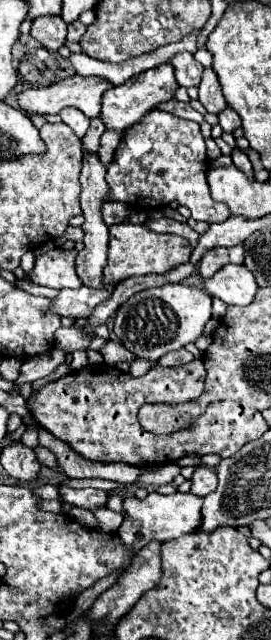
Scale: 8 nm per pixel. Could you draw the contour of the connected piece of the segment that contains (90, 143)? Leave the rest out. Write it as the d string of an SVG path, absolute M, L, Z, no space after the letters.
M97 117L97 119L91 119L91 127L89 131L85 133L85 137L81 139L81 149L87 151L87 153L97 153L99 149L99 139L103 135L105 127L103 127L103 121Z

